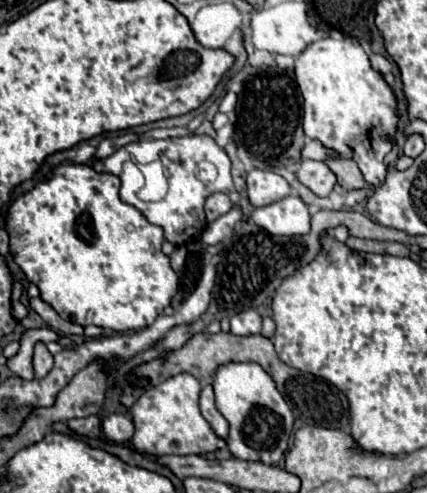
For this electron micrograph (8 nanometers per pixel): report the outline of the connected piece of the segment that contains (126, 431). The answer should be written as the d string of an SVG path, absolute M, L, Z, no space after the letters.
M108 414L102 420L102 430L112 442L128 442L134 434L134 422L124 414Z

